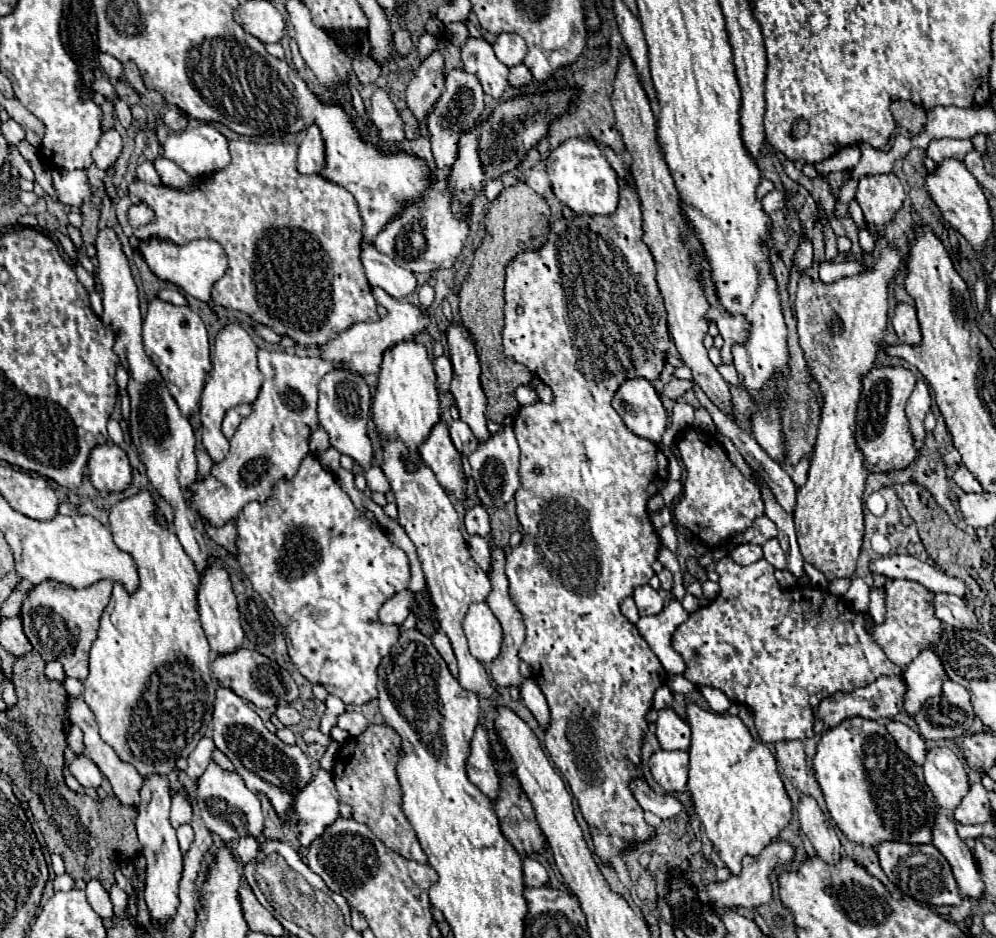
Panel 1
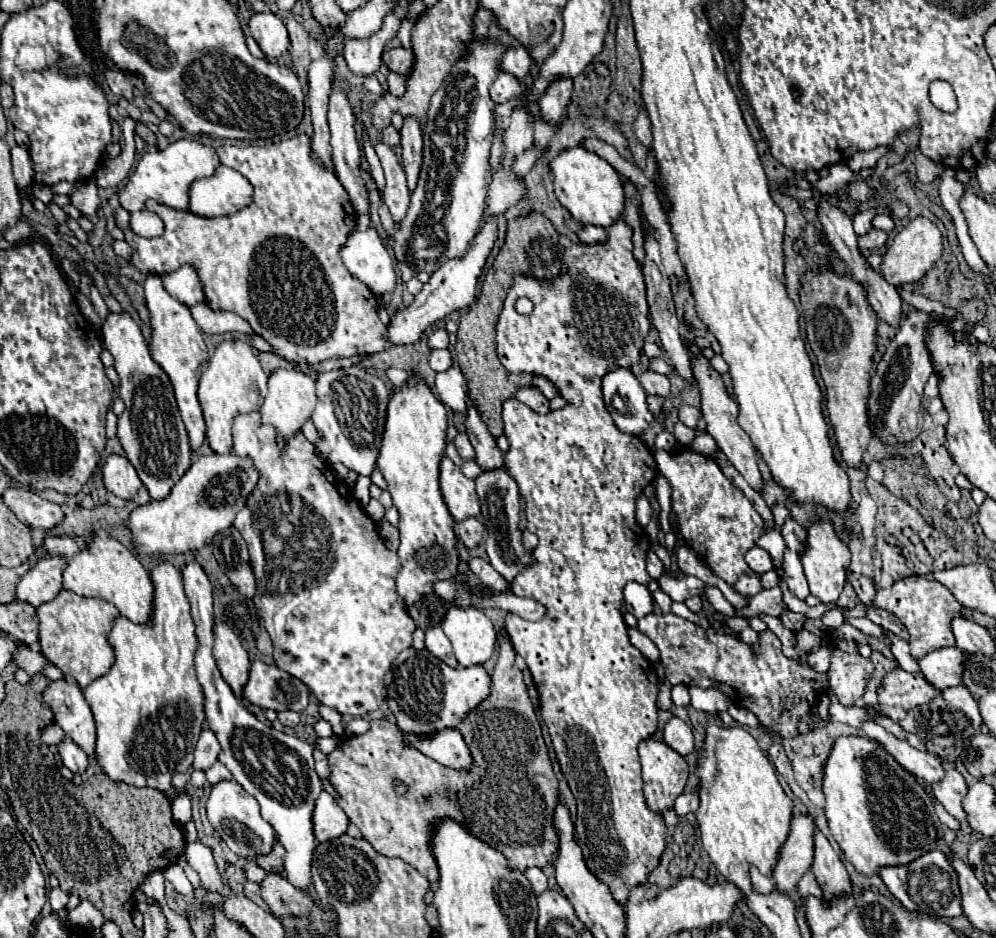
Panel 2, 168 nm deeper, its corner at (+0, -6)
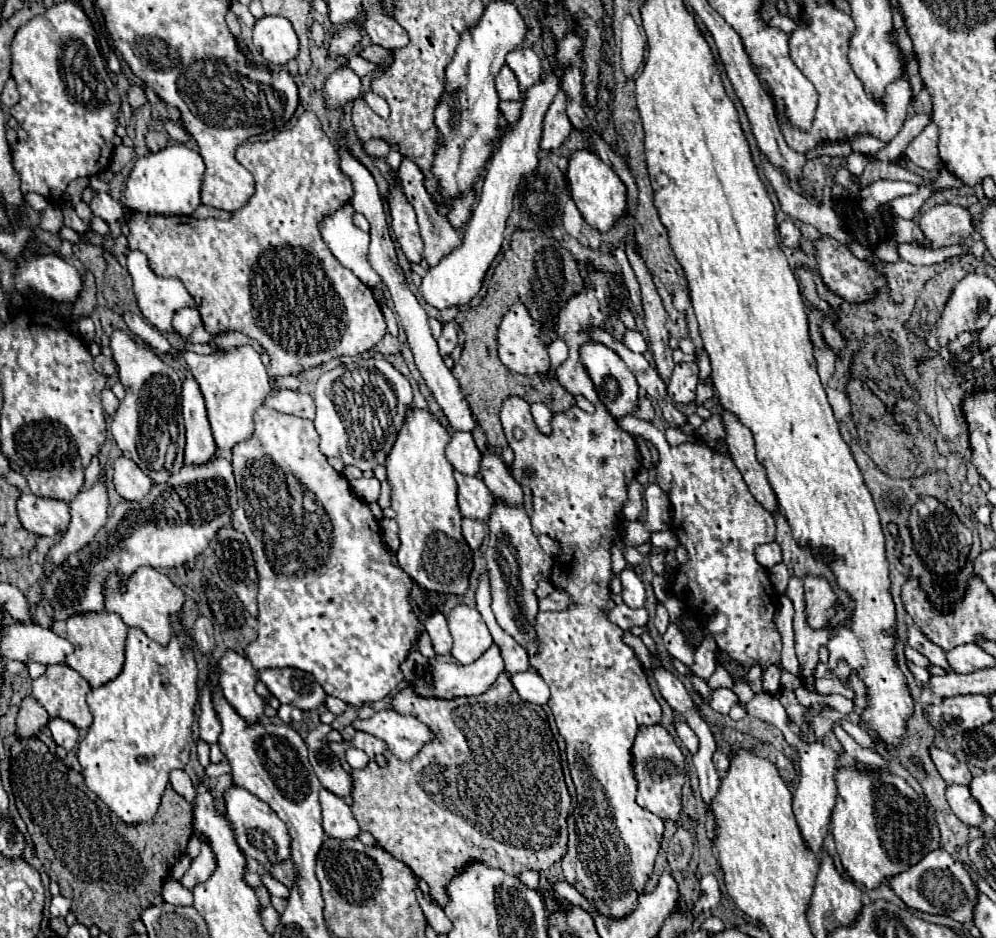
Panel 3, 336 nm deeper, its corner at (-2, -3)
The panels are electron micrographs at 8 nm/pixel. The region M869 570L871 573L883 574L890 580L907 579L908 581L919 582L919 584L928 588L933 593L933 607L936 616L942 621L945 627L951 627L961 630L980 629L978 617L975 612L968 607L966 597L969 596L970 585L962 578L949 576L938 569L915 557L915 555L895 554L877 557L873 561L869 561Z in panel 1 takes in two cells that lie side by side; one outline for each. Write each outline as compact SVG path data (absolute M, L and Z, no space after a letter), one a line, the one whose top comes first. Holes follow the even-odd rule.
M895 554L877 557L869 561L871 573L883 574L890 580L907 579L931 590L932 593L954 594L966 599L969 596L970 585L962 578L949 576L938 569L915 557L915 555Z
M933 593L933 607L945 627L961 630L980 629L978 617L963 598L954 594Z

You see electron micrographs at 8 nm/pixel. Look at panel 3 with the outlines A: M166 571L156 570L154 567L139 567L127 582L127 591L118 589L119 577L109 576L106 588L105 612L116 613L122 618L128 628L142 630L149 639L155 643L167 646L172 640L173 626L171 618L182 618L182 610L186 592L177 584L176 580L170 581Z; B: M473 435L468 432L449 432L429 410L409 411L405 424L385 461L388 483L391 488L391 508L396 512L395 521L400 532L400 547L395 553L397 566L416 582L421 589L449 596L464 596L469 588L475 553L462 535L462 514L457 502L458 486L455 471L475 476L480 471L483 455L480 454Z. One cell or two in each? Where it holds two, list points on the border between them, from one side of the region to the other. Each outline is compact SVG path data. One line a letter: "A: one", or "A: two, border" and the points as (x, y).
A: one
B: two, border (451, 432), (449, 441), (445, 446), (444, 456), (455, 470)

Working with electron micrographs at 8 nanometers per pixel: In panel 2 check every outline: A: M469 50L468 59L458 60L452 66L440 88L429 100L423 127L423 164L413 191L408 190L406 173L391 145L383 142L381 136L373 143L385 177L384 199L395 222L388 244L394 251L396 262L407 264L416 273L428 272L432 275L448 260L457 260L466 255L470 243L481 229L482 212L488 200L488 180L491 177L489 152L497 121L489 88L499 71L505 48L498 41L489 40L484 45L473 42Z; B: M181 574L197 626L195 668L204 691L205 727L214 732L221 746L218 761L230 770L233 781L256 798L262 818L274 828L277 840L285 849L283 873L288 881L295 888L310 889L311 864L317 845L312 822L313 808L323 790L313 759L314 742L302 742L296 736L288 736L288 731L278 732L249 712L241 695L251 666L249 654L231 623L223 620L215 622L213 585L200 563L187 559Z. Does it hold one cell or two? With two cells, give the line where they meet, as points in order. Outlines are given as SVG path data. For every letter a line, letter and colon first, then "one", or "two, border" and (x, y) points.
A: two, border (411, 191), (408, 207), (404, 215), (395, 223)
B: two, border (215, 622), (212, 625), (211, 651), (213, 660), (219, 669), (221, 677), (241, 699)

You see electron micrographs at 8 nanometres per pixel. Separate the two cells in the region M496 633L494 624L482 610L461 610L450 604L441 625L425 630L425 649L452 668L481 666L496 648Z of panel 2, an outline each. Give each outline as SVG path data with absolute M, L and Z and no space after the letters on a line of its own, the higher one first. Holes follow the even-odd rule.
M450 604L441 628L448 636L461 667L483 665L496 648L496 628L482 610L461 610Z
M441 625L425 630L425 649L452 668L460 666L456 660L452 644Z

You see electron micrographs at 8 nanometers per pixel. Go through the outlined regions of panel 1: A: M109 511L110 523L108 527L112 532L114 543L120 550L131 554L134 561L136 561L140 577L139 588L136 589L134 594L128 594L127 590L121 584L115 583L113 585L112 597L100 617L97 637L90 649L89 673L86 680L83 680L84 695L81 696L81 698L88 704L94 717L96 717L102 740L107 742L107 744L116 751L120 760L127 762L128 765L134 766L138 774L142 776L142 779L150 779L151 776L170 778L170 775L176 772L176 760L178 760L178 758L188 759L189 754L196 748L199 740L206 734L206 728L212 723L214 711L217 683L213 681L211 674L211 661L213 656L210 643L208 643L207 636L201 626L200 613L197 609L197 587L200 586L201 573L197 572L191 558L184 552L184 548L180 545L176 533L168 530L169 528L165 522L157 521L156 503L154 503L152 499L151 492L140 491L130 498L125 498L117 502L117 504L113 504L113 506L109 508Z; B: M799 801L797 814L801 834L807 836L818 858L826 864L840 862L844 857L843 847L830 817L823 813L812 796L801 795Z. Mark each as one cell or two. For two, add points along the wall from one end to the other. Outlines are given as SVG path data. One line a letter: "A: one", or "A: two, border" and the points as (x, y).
A: one
B: one

